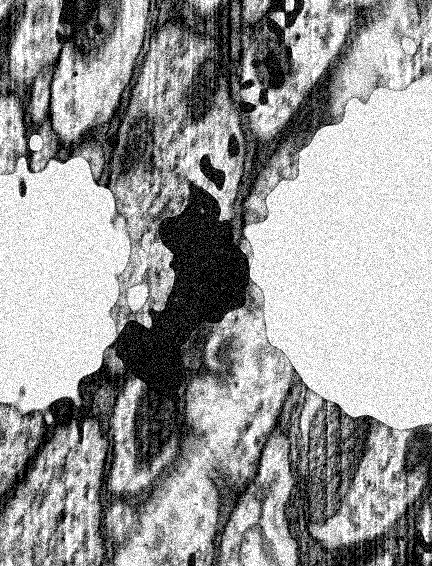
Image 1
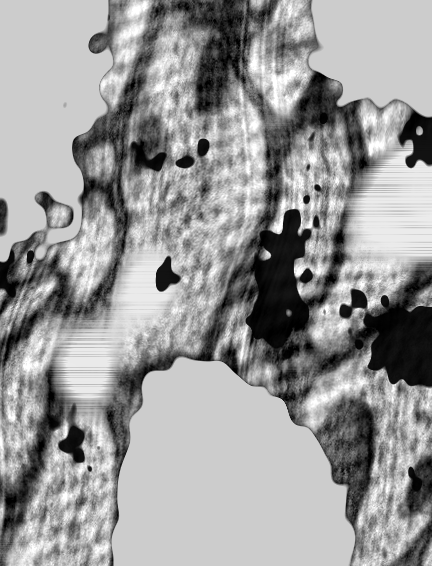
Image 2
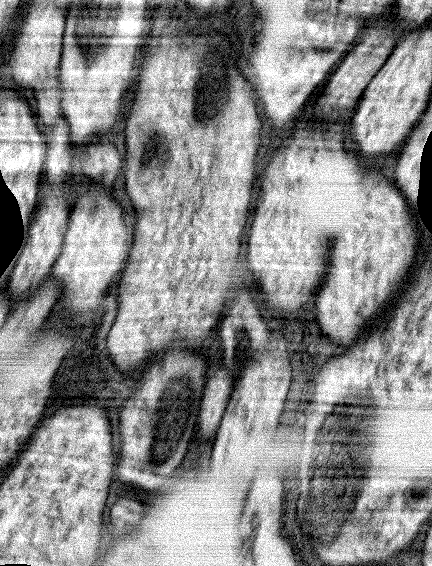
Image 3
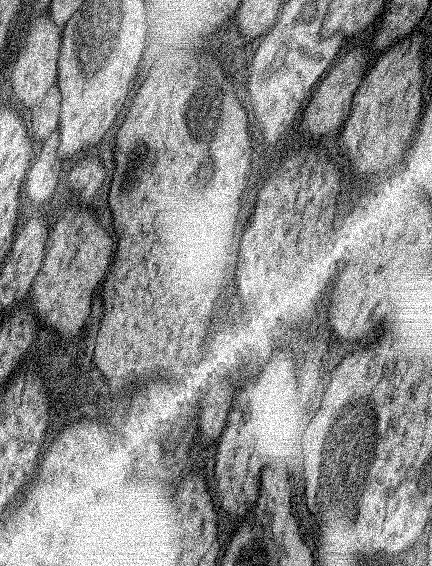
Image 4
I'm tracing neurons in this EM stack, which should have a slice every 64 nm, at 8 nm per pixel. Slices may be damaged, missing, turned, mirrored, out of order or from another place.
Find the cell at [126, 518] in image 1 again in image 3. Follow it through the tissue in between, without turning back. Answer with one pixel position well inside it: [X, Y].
[129, 510]

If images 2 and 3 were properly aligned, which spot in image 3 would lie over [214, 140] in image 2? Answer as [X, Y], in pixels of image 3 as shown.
[208, 147]

